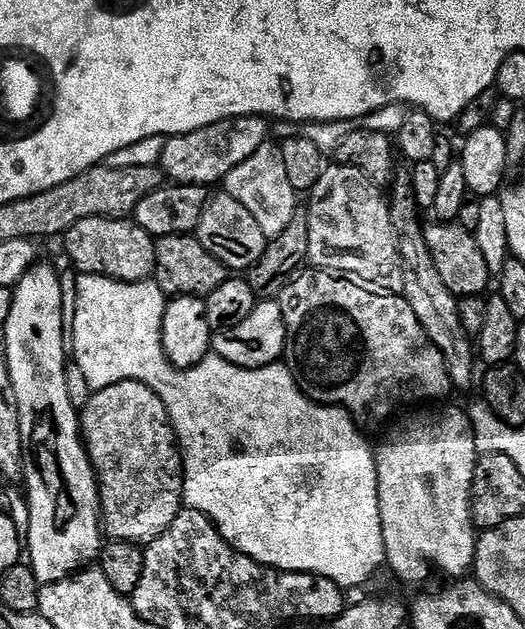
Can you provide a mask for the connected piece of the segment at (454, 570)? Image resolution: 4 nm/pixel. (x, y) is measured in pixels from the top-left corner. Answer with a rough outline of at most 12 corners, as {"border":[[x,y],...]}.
{"border":[[467,412],[404,417],[375,446],[387,568],[473,572]]}

